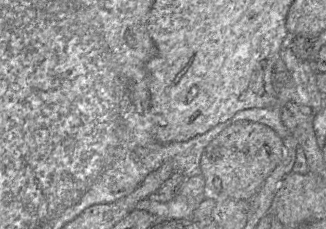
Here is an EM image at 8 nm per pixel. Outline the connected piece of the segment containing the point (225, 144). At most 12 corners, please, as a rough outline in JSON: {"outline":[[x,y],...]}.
{"outline":[[238,121],[204,149],[206,197],[251,200],[284,155],[265,124]]}

